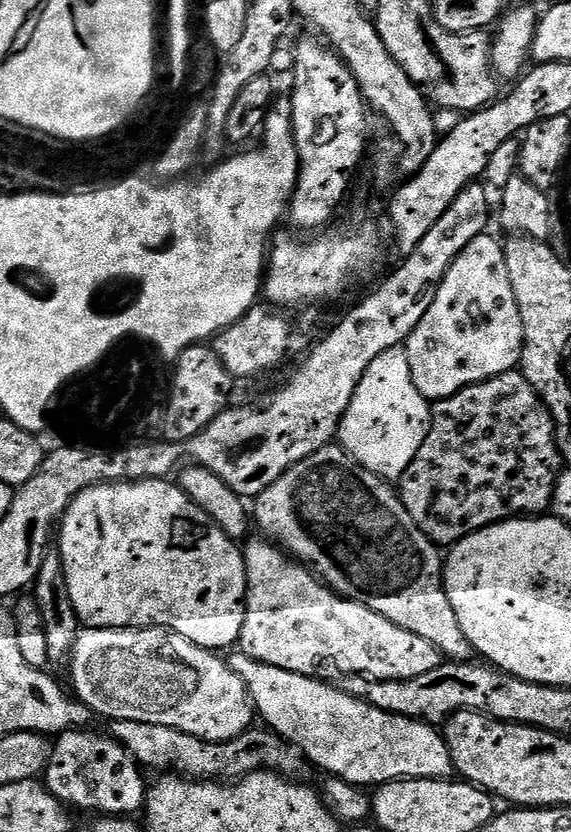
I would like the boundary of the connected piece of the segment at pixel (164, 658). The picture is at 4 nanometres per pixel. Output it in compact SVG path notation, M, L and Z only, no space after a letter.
M85 627L76 637L76 645L72 647L71 664L73 688L71 688L71 691L74 693L75 699L79 700L81 704L85 704L97 717L105 716L105 721L125 720L126 722L146 722L154 726L170 726L174 730L185 732L199 740L208 740L211 744L221 744L227 740L238 738L243 732L249 731L253 727L254 705L252 695L246 690L242 678L238 678L232 668L229 667L227 659L211 648L203 648L186 638L182 638L182 634L173 632L171 628L126 628L121 630L119 628Z

